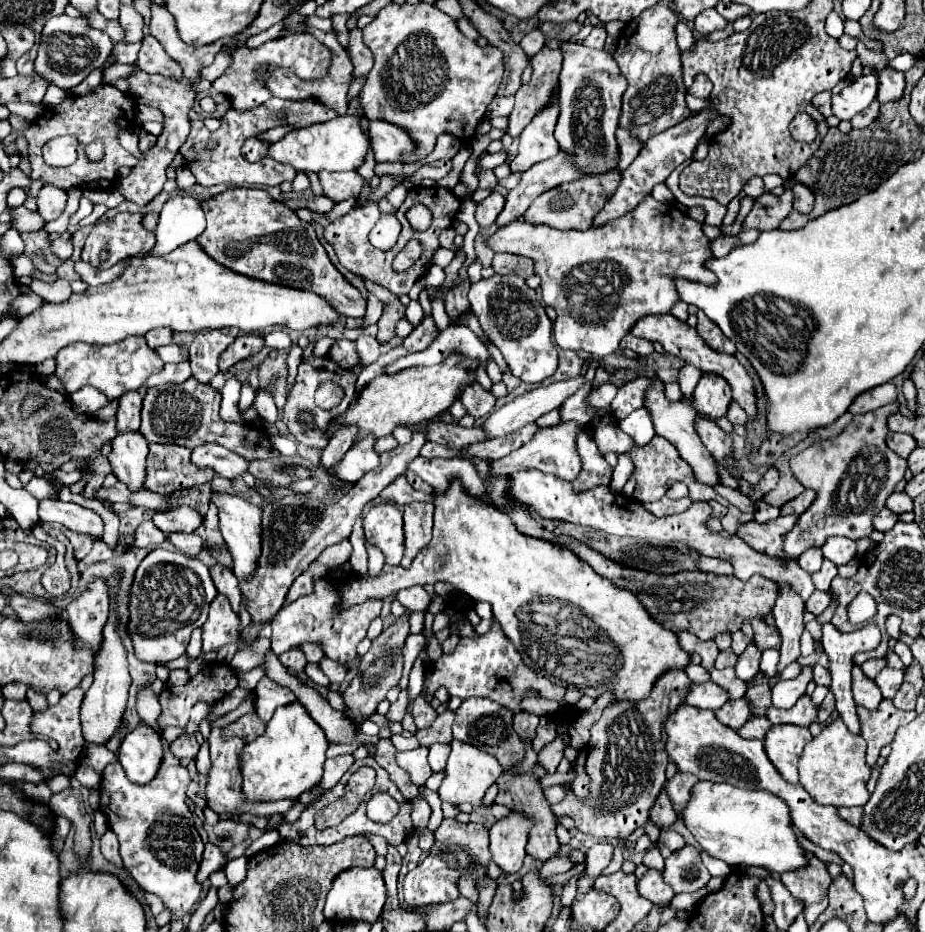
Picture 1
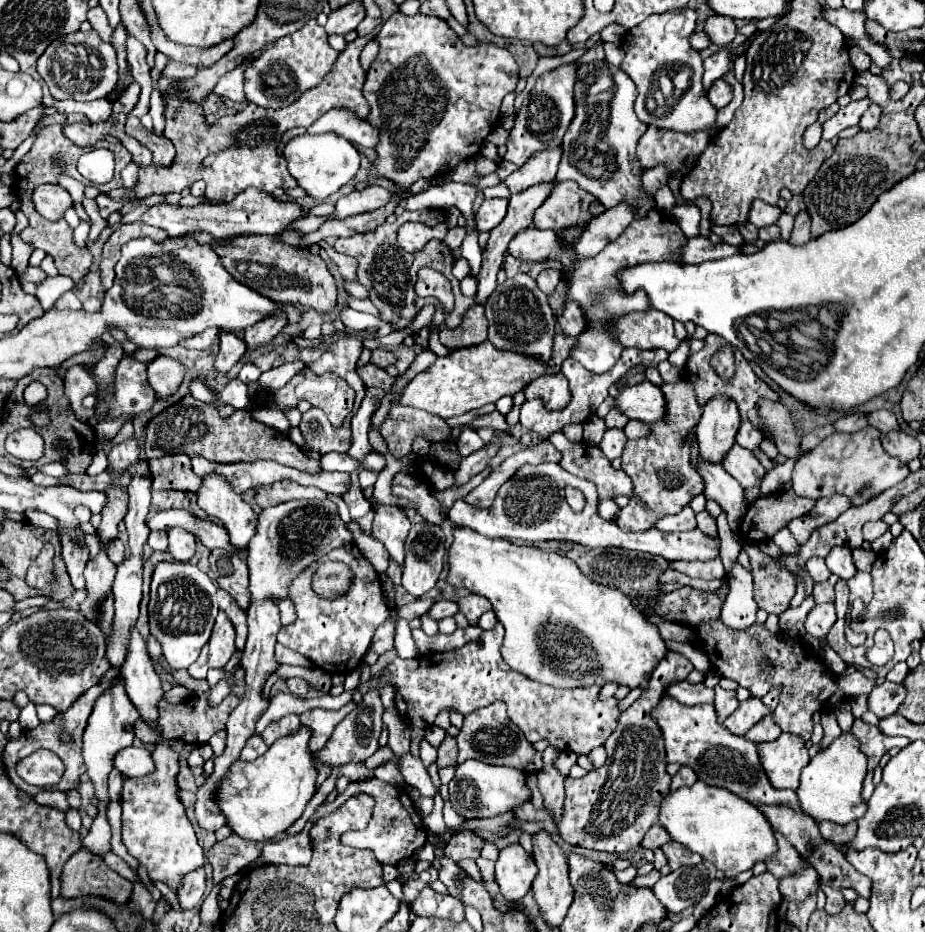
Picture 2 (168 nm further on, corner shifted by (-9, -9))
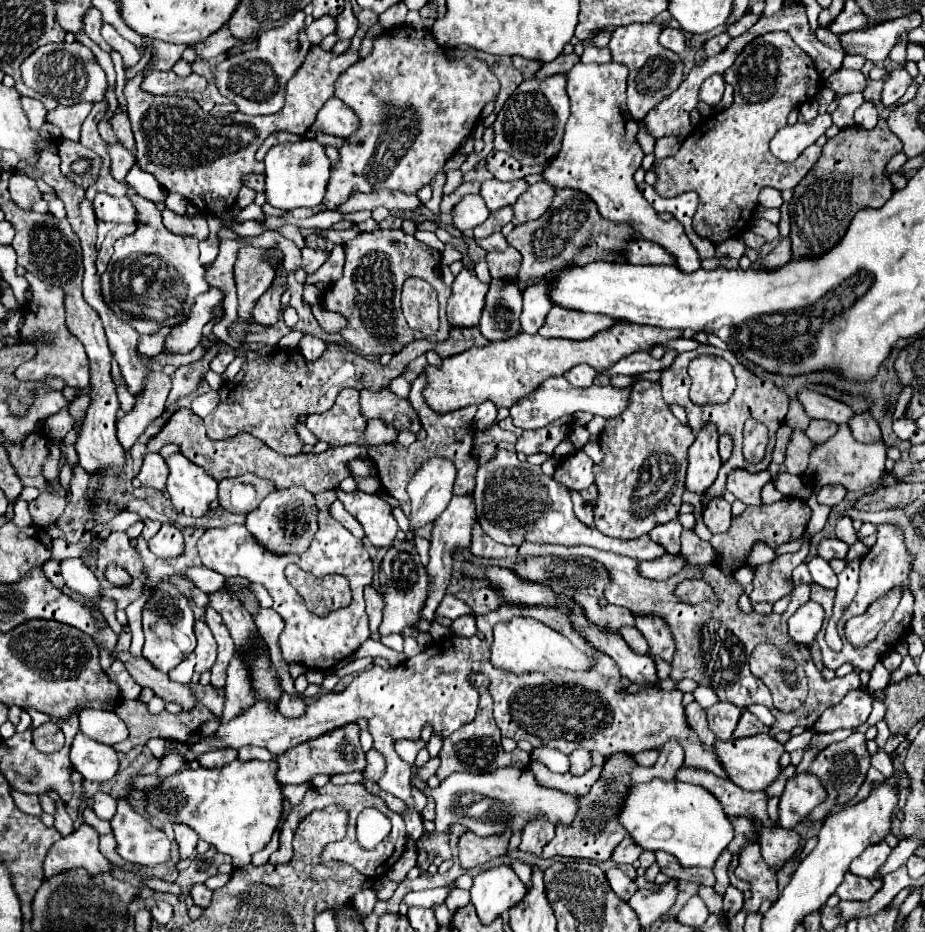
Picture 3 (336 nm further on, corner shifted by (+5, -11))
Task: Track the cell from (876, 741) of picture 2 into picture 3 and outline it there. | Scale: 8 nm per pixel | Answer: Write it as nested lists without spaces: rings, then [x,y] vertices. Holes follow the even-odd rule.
[[[854,732],[854,734],[852,734],[850,738],[846,738],[844,742],[834,742],[834,744],[830,744],[830,746],[826,746],[826,748],[814,758],[814,762],[806,768],[806,772],[808,772],[808,774],[814,774],[814,776],[820,780],[820,784],[824,786],[824,790],[828,792],[828,796],[826,796],[826,800],[824,800],[822,804],[818,804],[818,808],[812,810],[802,822],[804,822],[804,824],[810,824],[810,822],[824,820],[826,812],[828,812],[834,804],[846,804],[846,802],[850,802],[850,800],[856,796],[856,792],[860,790],[862,782],[866,780],[868,768],[870,768],[870,754],[868,754],[868,750],[866,750],[866,738],[864,738],[862,732]],[[850,754],[854,756],[854,766],[846,764],[846,756],[850,756]]]

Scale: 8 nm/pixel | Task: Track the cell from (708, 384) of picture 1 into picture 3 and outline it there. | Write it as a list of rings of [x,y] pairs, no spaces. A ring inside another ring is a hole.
[[[704,428],[696,434],[694,444],[688,450],[688,476],[686,490],[704,494],[716,480],[722,460],[718,456],[718,432],[716,428]]]

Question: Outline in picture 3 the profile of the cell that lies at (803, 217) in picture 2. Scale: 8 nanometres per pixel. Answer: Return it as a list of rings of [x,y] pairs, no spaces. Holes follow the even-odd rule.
[[[782,238],[782,242],[764,258],[760,258],[752,268],[762,268],[762,270],[776,270],[786,266],[792,260],[790,256],[790,240]]]

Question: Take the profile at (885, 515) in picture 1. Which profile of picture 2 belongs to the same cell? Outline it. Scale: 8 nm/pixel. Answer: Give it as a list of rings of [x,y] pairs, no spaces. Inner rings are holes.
[[[868,522],[868,524],[864,524],[864,540],[876,540],[876,538],[880,538],[884,532],[888,532],[890,530],[890,526],[886,524],[886,522]]]

